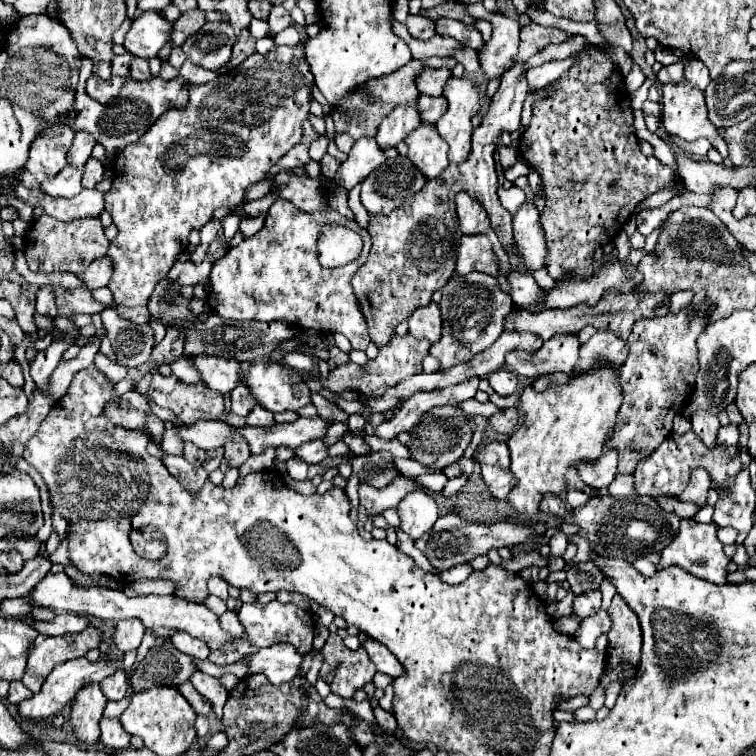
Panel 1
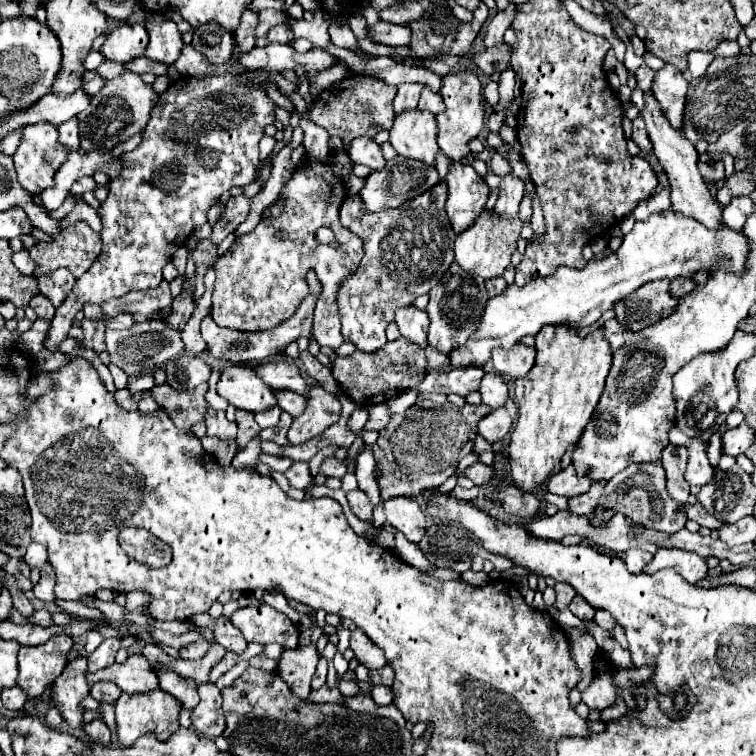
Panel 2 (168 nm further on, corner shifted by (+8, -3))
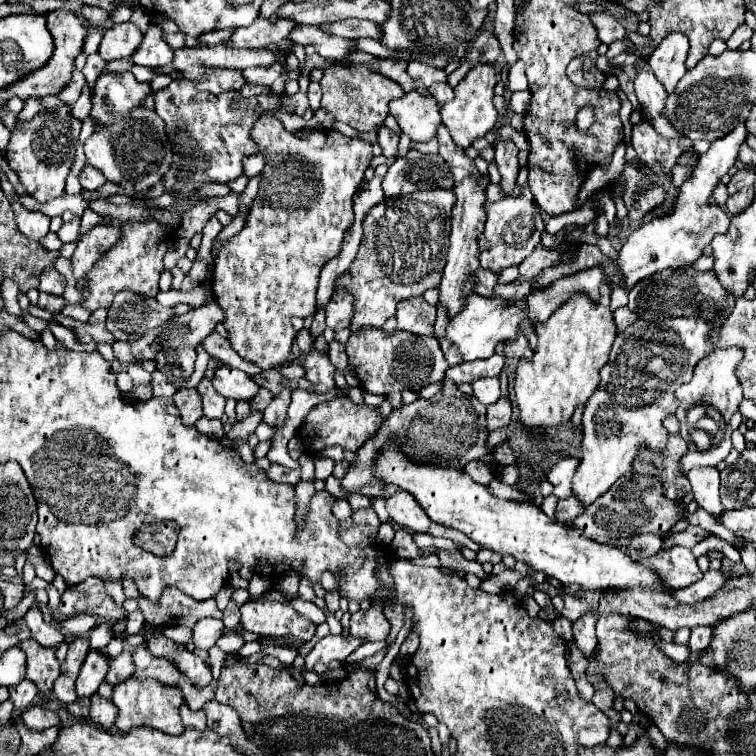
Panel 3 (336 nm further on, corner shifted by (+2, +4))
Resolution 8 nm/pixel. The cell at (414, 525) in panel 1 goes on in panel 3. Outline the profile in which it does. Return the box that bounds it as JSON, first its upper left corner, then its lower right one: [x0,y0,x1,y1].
[386,491,432,533]

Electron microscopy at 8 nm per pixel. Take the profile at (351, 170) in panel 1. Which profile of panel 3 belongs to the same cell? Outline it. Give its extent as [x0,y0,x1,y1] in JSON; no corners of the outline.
[378,127,400,157]

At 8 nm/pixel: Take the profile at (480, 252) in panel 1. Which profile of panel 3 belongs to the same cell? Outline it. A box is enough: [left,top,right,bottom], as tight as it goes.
[478,185,544,273]

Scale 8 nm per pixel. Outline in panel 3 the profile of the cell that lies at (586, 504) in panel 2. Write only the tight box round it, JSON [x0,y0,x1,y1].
[556,497,584,523]

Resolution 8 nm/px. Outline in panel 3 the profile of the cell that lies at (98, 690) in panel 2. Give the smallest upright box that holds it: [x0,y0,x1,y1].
[106,649,134,685]

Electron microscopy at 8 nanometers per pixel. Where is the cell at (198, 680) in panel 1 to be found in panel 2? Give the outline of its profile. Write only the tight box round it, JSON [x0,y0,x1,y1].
[192,682,226,738]

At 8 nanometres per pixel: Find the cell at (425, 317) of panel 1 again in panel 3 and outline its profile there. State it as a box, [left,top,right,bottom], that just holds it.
[396,297,436,335]

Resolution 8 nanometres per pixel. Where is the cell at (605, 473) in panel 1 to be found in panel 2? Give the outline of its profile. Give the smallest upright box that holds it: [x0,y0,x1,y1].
[548,464,592,496]

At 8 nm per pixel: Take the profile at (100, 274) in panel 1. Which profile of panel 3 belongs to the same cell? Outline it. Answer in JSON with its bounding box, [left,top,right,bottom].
[38,267,64,295]

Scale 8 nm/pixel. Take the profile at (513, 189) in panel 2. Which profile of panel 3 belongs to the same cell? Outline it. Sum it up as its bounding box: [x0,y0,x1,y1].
[494,139,518,193]

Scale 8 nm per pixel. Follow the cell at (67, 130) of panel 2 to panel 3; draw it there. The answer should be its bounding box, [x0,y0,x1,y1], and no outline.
[72,85,92,119]

